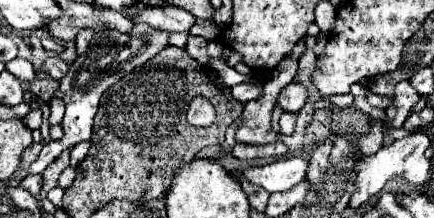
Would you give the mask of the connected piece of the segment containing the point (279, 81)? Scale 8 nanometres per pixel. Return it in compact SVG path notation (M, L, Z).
M304 39L294 47L294 53L274 69L270 79L262 85L262 95L258 99L252 99L244 103L244 121L236 129L236 141L238 143L248 143L248 145L266 145L278 141L278 133L272 129L272 109L278 101L278 93L292 83L296 69L298 69L298 59L306 51Z

